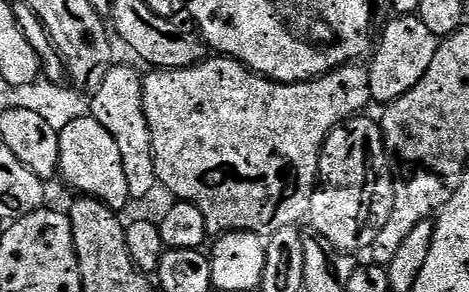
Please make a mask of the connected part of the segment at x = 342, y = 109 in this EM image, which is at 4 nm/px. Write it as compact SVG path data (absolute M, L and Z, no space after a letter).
M210 56L189 68L159 69L157 72L150 72L150 75L147 73L142 80L142 99L144 100L144 116L148 120L150 129L150 147L154 153L154 167L158 181L175 194L173 196L175 199L196 204L196 208L200 208L200 212L204 212L207 235L218 236L223 232L239 230L249 234L269 236L289 226L297 227L298 221L301 218L303 221L309 215L310 201L319 185L318 165L326 137L342 122L347 122L349 118L359 117L365 111L362 109L368 104L371 105L372 88L370 87L370 71L362 64L338 66L330 73L307 82L273 82L270 78L255 74L249 66L243 66L233 58Z

